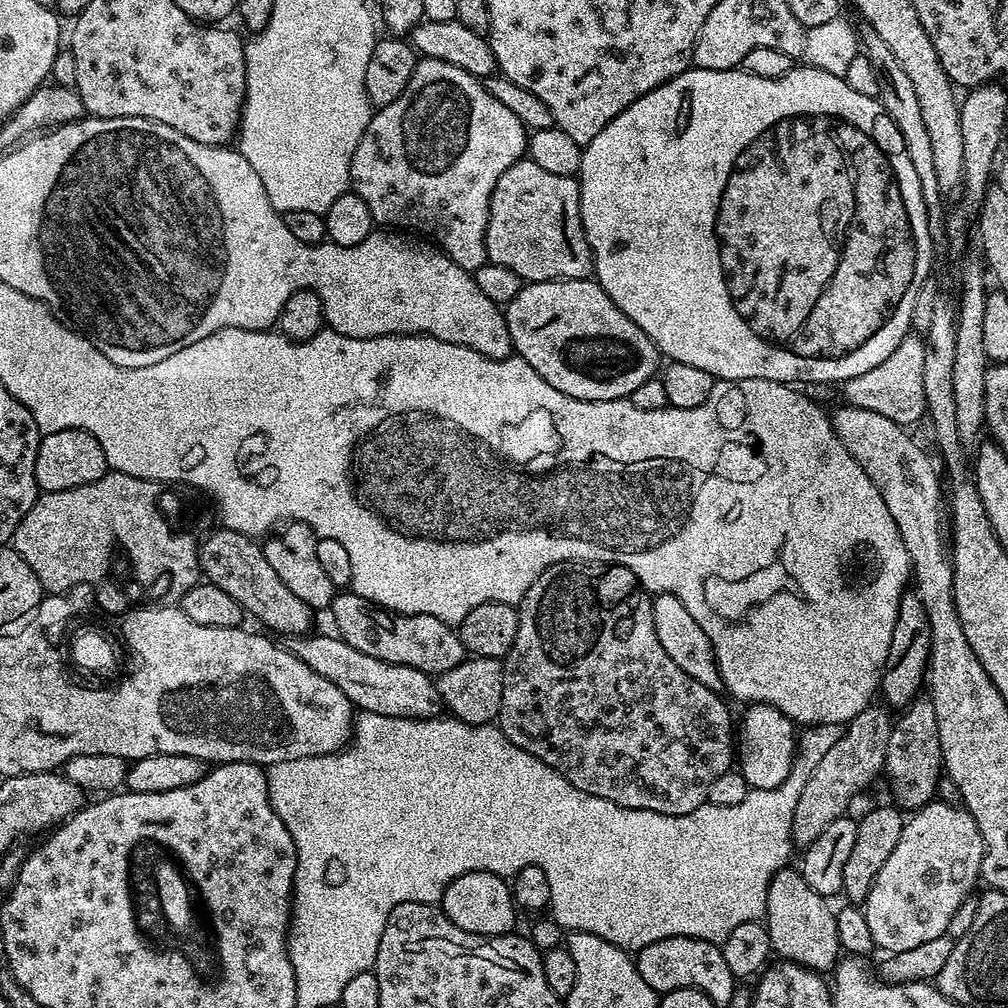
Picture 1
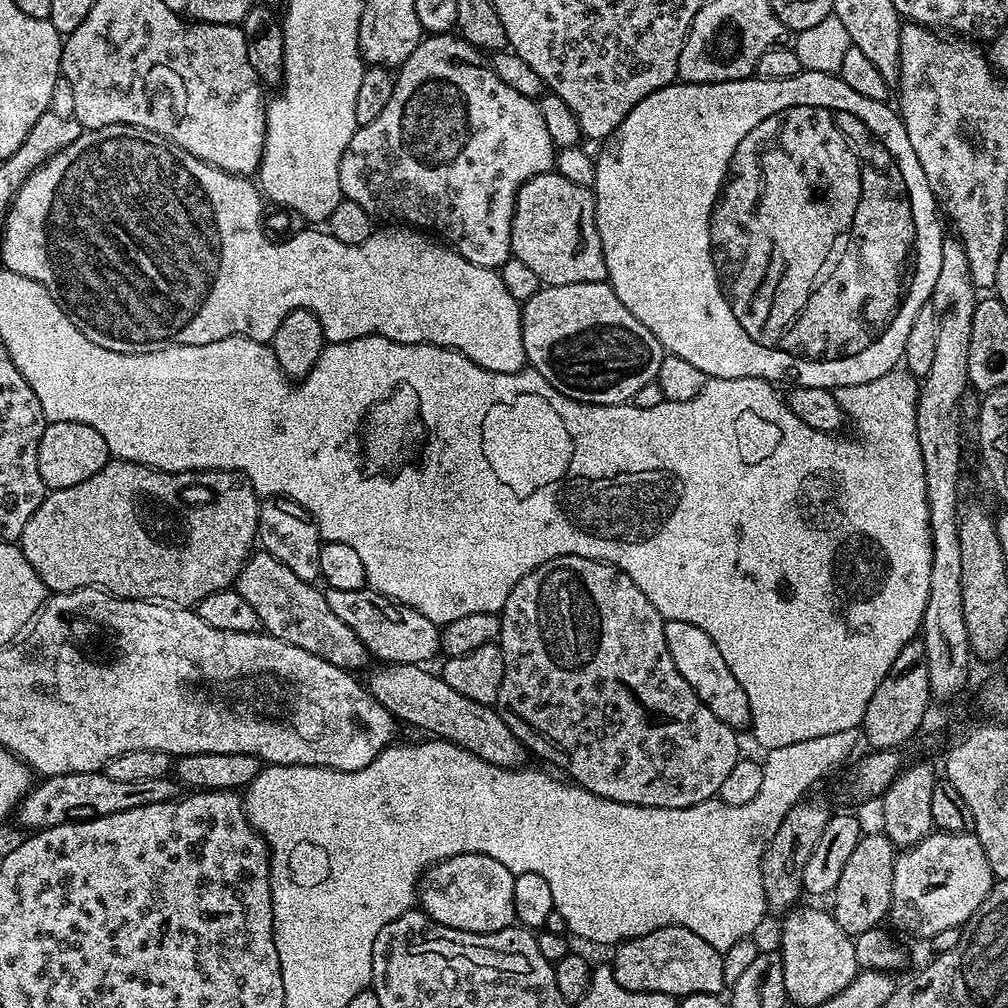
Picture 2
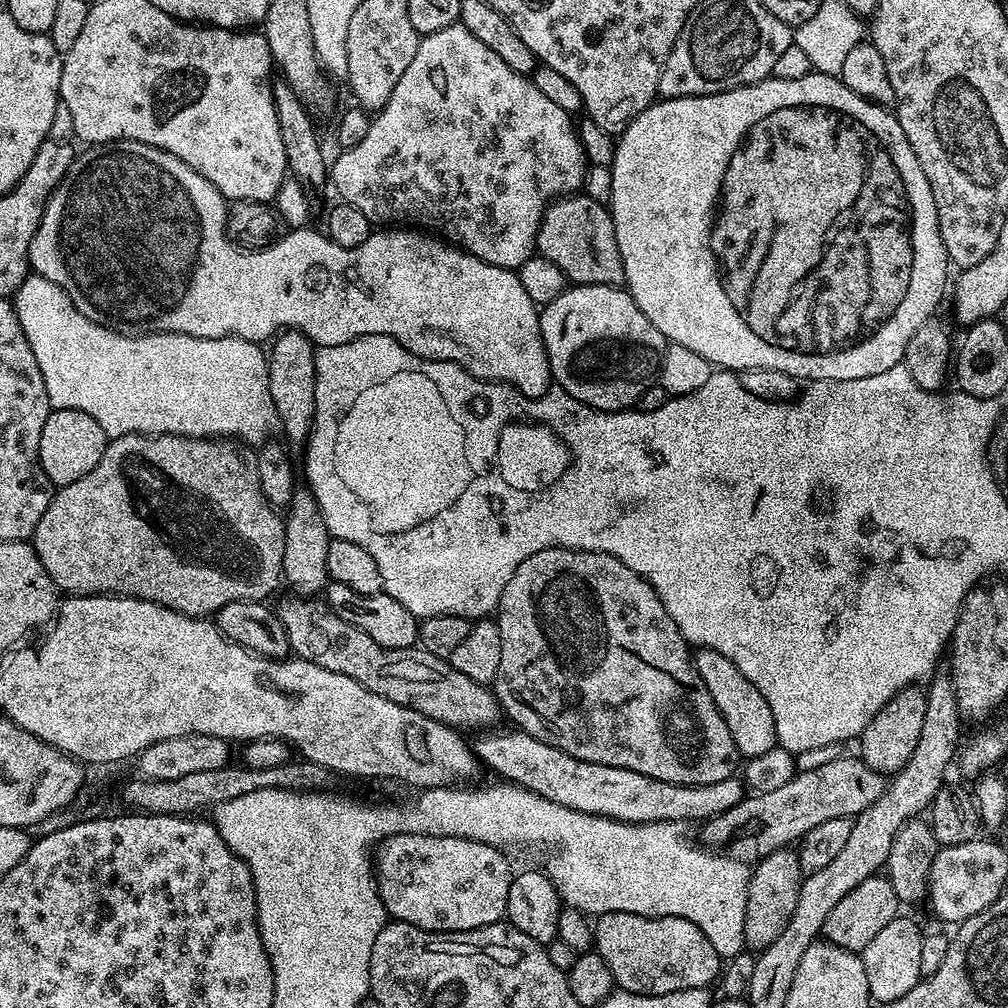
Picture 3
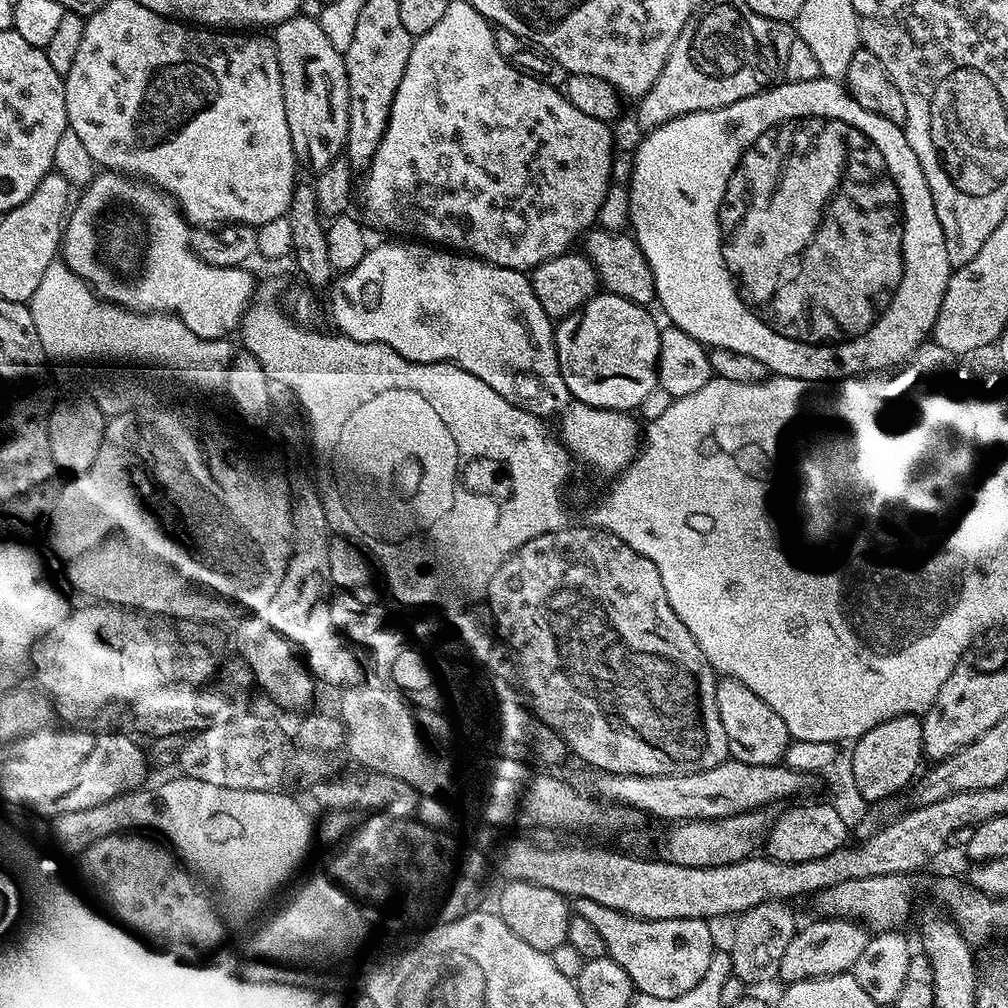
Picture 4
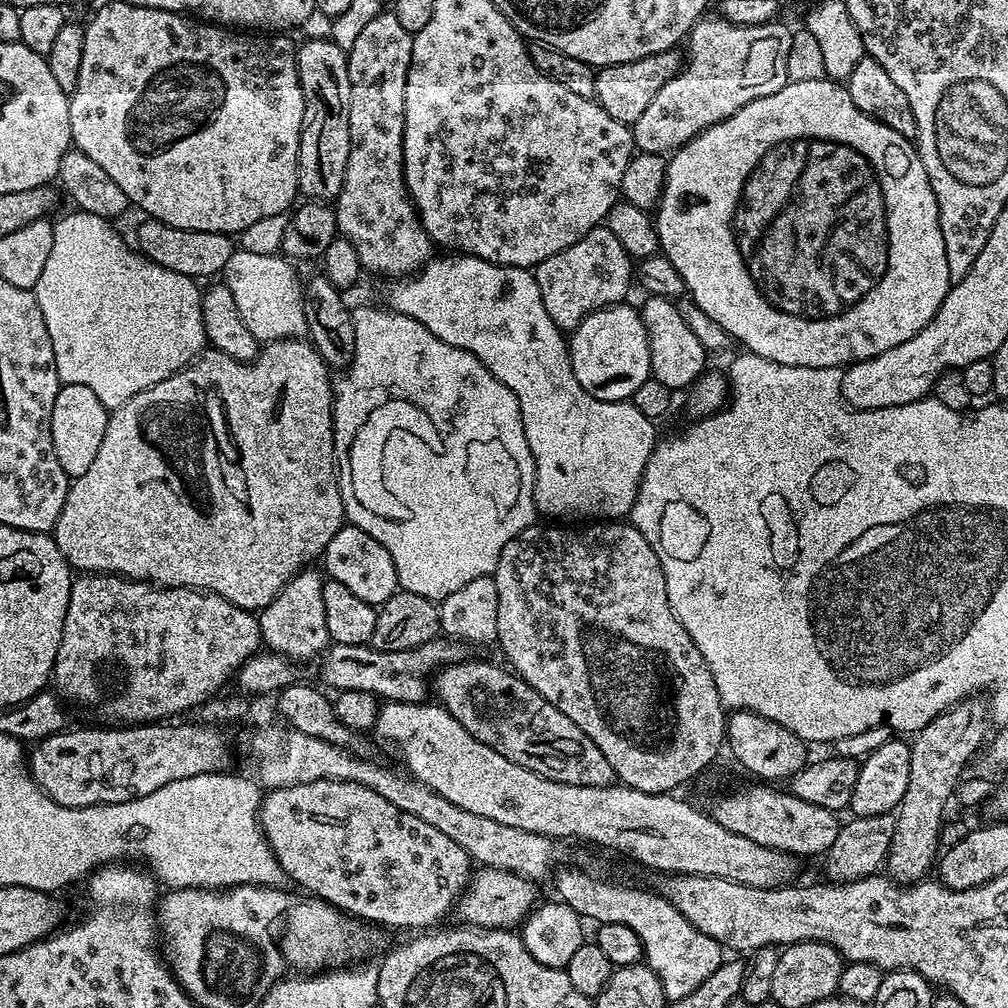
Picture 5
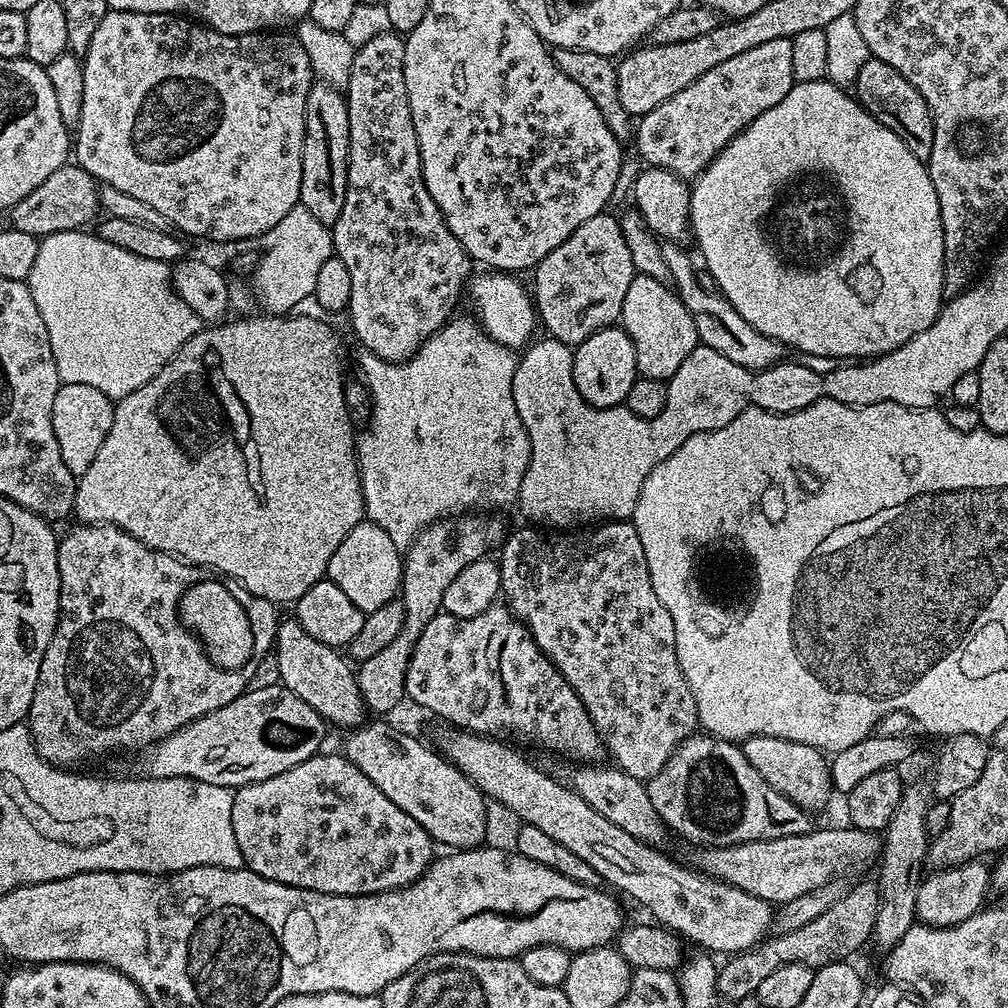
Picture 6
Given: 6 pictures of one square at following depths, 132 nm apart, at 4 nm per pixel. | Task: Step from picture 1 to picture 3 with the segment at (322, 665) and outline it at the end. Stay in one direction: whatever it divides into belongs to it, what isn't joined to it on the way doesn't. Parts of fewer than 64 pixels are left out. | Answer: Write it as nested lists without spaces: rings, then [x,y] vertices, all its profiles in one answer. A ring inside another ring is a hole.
[[[519,730],[500,731],[481,731],[477,735],[480,737],[471,741],[470,747],[483,767],[485,764],[496,775],[493,777],[501,781],[516,784],[558,806],[566,806],[582,814],[605,816],[627,824],[657,824],[663,820],[703,822],[730,810],[730,806],[746,795],[745,785],[736,778],[709,784],[662,782],[634,770],[579,760]]]

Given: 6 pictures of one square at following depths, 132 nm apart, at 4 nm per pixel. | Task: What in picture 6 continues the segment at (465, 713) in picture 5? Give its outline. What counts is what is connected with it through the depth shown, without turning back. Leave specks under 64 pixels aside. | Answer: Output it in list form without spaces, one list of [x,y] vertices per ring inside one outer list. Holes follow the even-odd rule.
[[[588,762],[573,770],[570,784],[576,789],[576,793],[590,802],[590,806],[594,806],[594,810],[598,810],[602,818],[610,818],[614,826],[622,826],[626,834],[638,838],[644,844],[663,845],[666,825],[658,810],[654,810],[654,802],[650,802],[647,783],[626,774],[618,766],[595,768],[596,766],[595,763]]]

